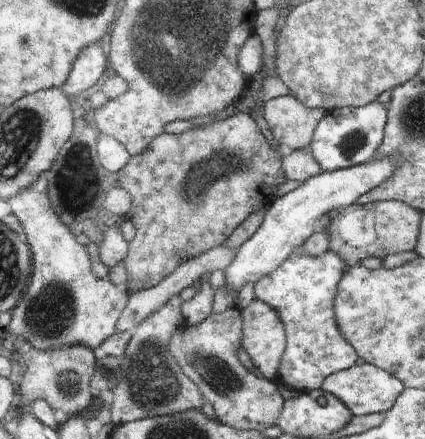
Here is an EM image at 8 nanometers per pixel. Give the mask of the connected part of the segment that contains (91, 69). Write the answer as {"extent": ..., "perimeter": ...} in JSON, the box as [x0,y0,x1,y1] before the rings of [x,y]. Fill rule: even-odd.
{"extent":[63,44,108,96],"perimeter":[[[103,44],[84,49],[73,64],[71,78],[63,84],[64,92],[67,92],[68,96],[74,96],[78,92],[88,90],[100,80],[100,76],[104,74],[107,67],[108,58]]]}

